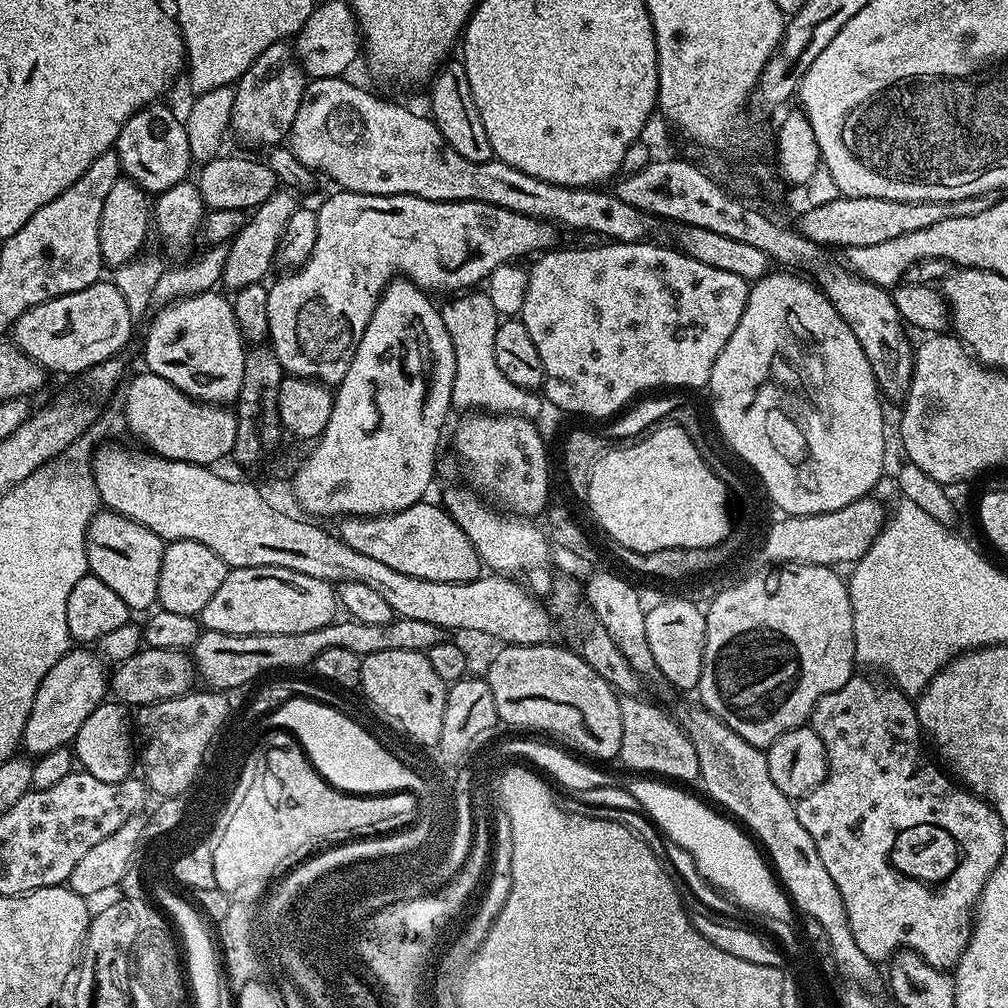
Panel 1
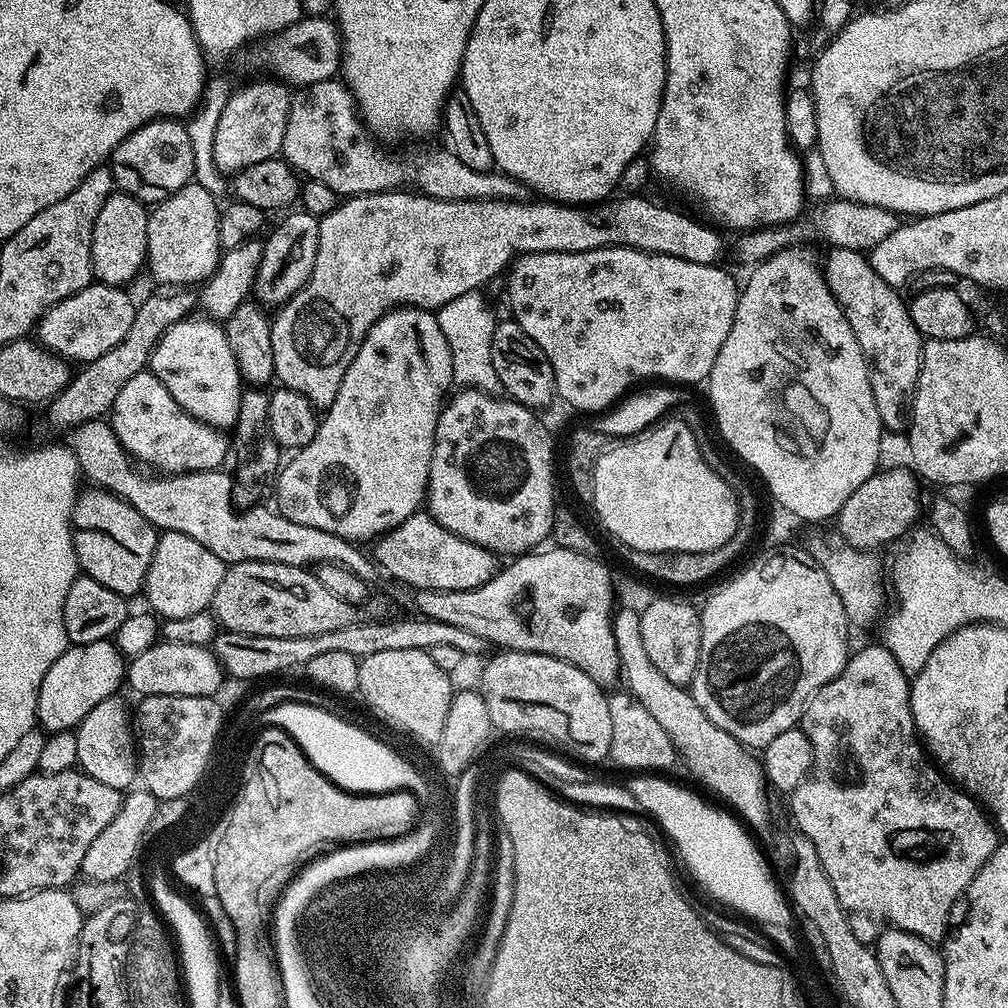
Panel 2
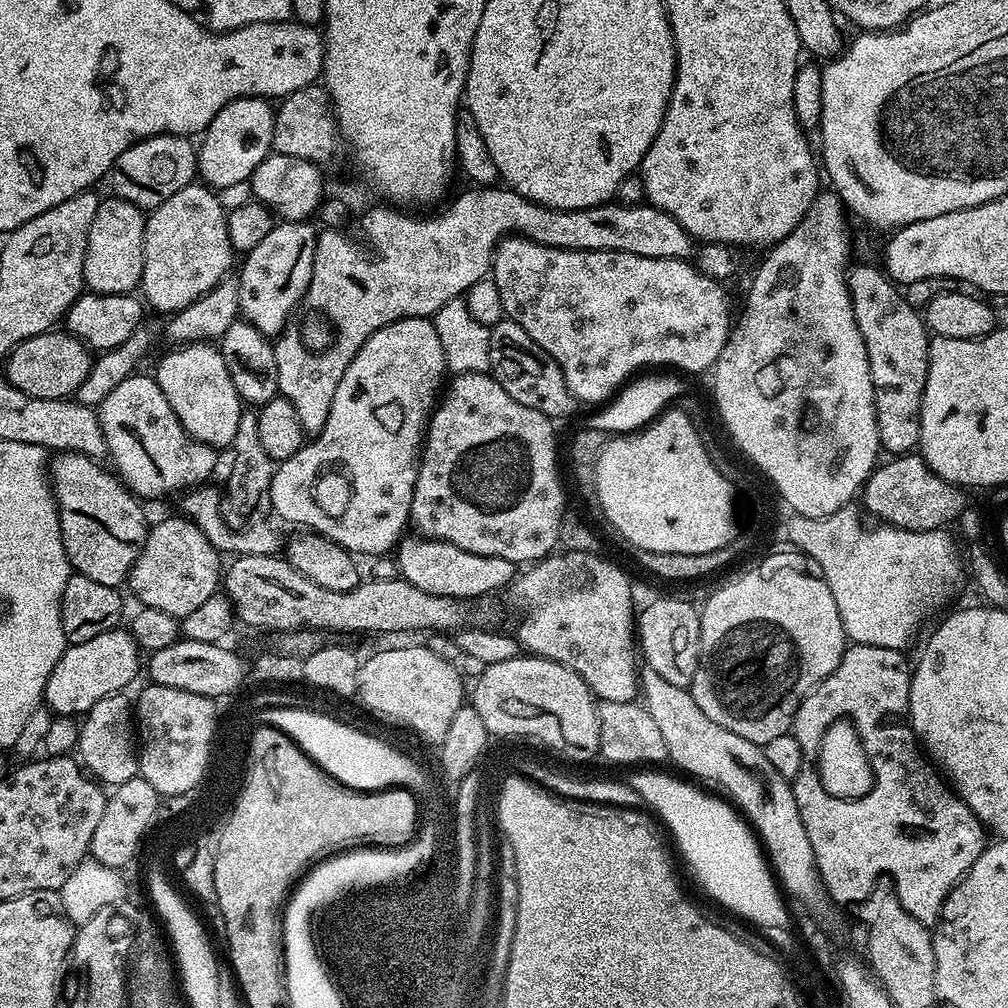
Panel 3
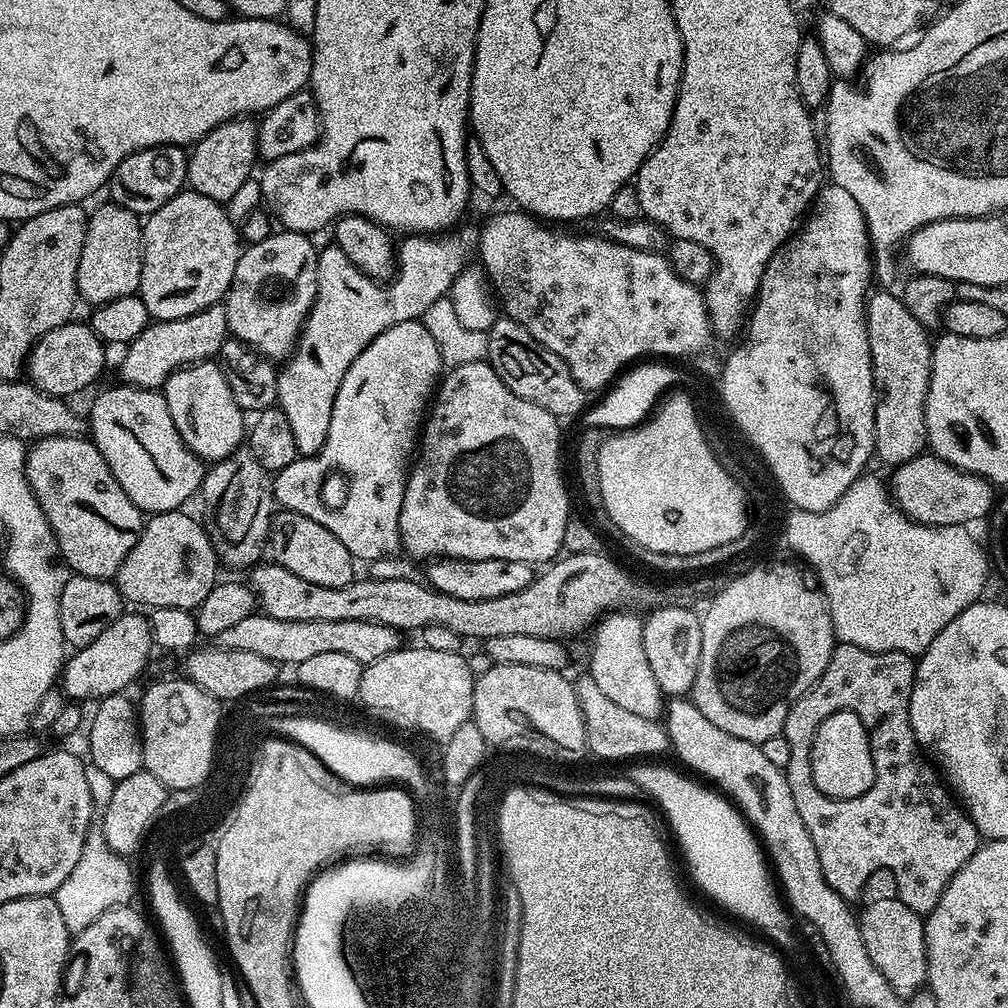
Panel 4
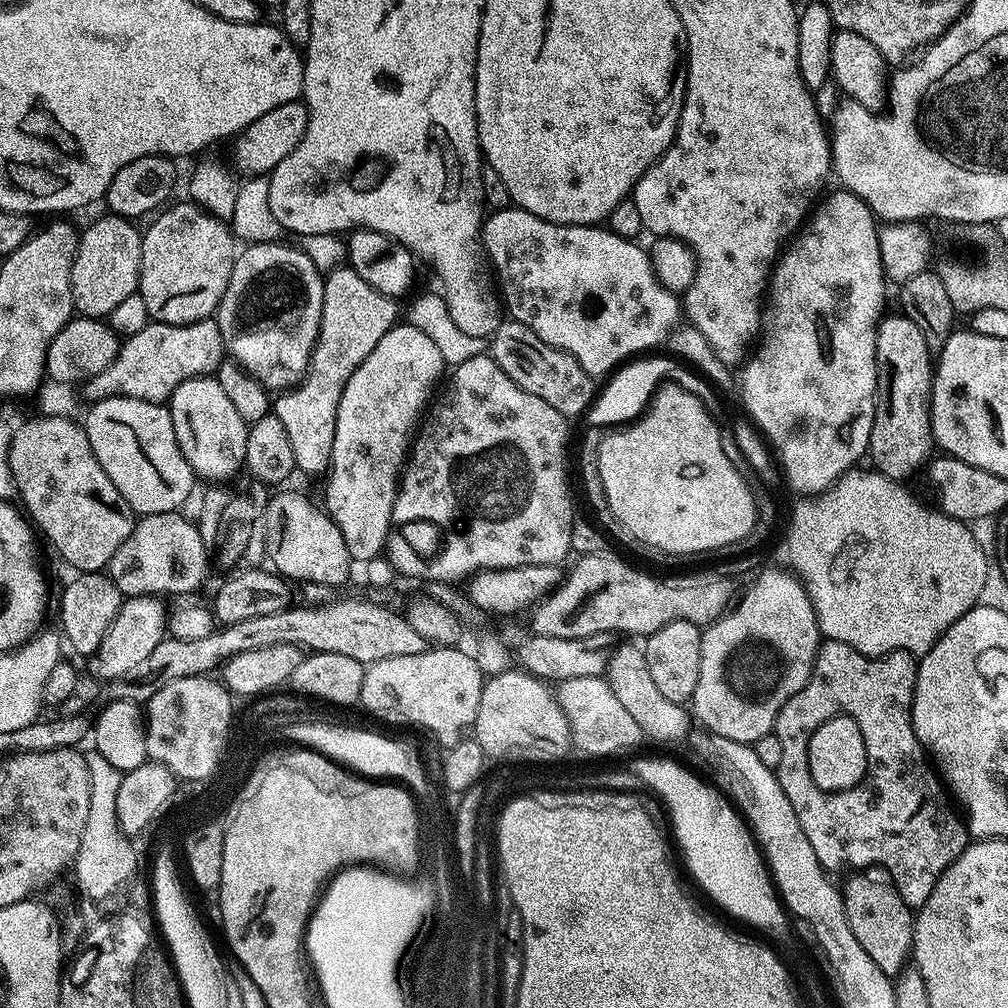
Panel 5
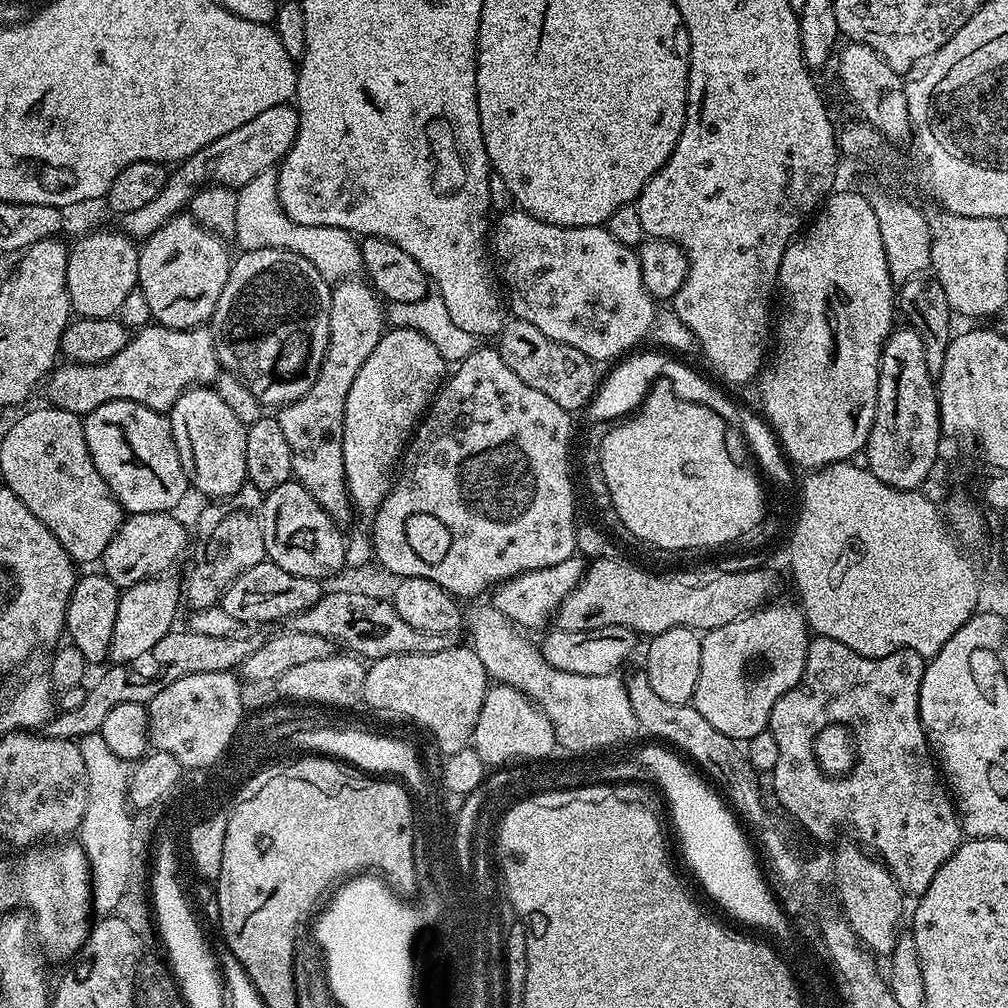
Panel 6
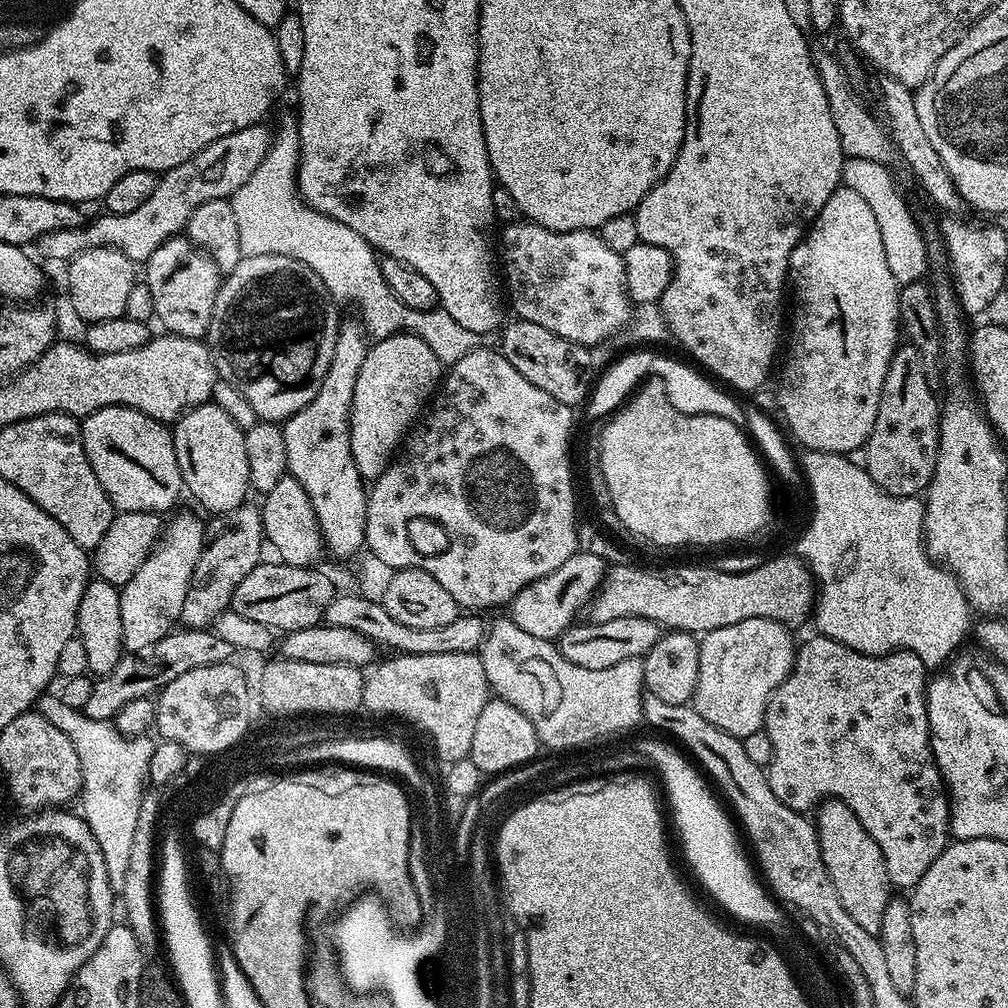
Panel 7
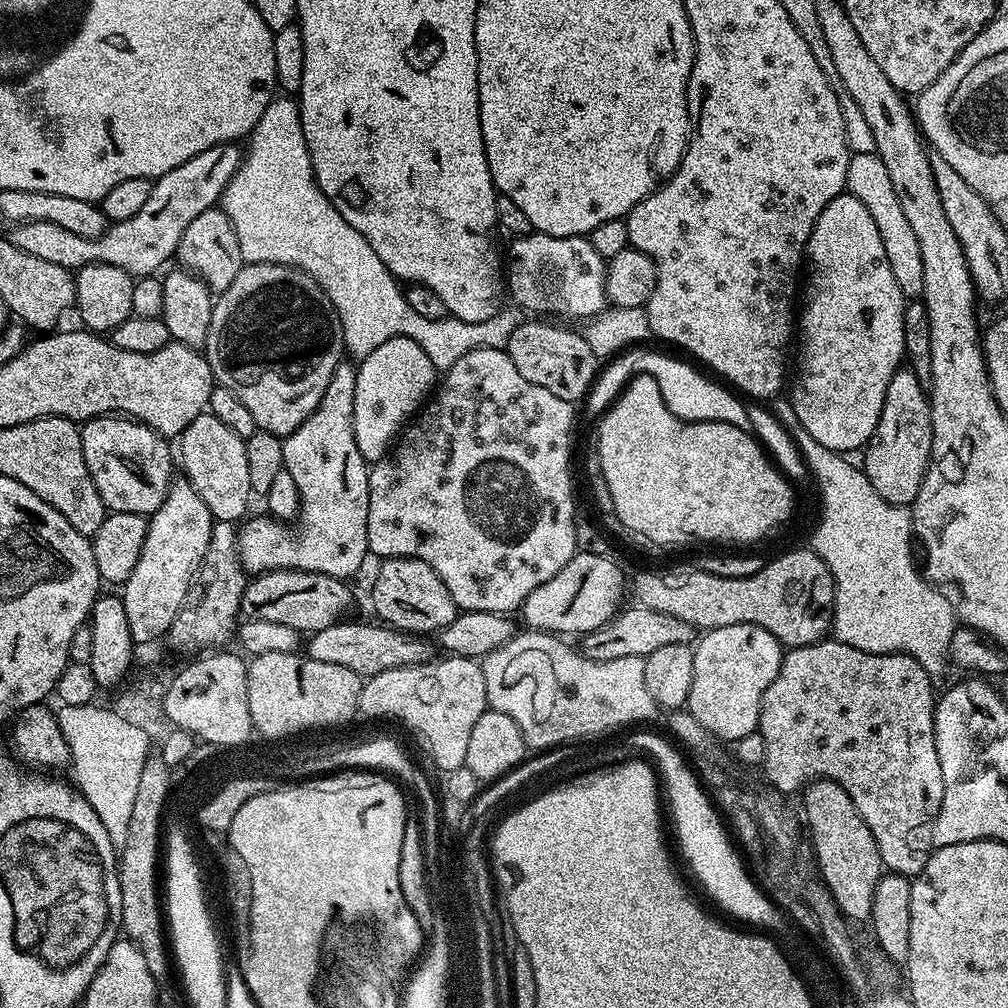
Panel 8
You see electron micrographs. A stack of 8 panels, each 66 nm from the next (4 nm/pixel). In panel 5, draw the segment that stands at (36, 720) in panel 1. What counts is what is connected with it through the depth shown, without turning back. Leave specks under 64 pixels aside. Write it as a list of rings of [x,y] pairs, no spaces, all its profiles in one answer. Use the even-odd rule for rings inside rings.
[[[129,596],[118,610],[114,622],[110,622],[110,630],[102,638],[98,650],[93,652],[87,661],[88,668],[100,679],[123,680],[135,670],[139,664],[147,665],[154,654],[154,646],[166,638],[168,612],[164,608],[165,601],[158,596]]]

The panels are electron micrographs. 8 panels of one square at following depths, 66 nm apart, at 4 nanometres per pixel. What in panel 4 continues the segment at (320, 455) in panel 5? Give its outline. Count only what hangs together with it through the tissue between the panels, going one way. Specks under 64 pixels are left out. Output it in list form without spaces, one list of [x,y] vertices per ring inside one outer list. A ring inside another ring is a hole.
[[[474,227],[449,231],[447,234],[408,234],[398,244],[398,263],[395,275],[387,282],[372,280],[362,270],[358,270],[346,254],[337,246],[319,249],[316,257],[316,297],[308,317],[304,319],[304,329],[296,340],[292,355],[283,361],[278,372],[278,407],[290,421],[294,433],[294,446],[300,456],[315,456],[326,442],[330,430],[330,414],[334,414],[334,398],[338,398],[338,386],[346,378],[346,370],[354,366],[354,358],[378,338],[390,326],[402,322],[420,320],[434,306],[434,302],[445,299],[451,293],[452,283],[464,268],[469,267],[474,249],[478,244],[478,232]]]

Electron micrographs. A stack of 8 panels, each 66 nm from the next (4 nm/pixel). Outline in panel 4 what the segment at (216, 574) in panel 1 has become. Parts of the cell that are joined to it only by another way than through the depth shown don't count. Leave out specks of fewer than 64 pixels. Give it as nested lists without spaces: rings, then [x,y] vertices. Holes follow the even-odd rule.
[[[184,510],[157,512],[145,519],[138,542],[134,542],[114,577],[116,589],[129,605],[145,604],[148,610],[162,606],[195,610],[218,583],[218,551],[213,537],[207,527],[204,529],[186,513]]]

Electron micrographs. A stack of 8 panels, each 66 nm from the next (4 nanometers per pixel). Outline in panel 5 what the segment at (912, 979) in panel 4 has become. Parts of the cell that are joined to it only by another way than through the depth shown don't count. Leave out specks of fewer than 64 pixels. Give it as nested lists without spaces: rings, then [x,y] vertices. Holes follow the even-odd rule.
[[[856,870],[845,884],[842,884],[846,922],[850,922],[850,930],[862,950],[870,954],[871,960],[876,963],[878,970],[887,976],[897,977],[904,971],[912,954],[912,921],[913,909],[900,897],[895,884],[887,879],[875,880],[868,876],[867,871]]]

